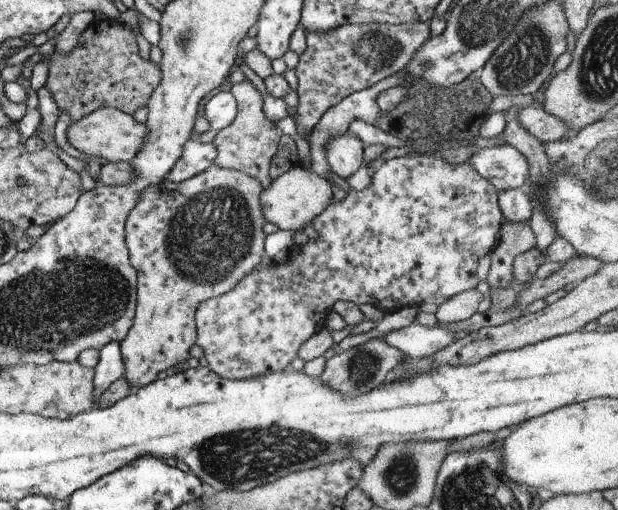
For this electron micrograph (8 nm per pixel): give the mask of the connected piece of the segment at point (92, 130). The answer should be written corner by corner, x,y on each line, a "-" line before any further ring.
101,107
79,120
72,121
65,131
67,142
81,154
101,156
109,162
132,161
146,140
148,128
145,123
136,122
133,115
118,108

